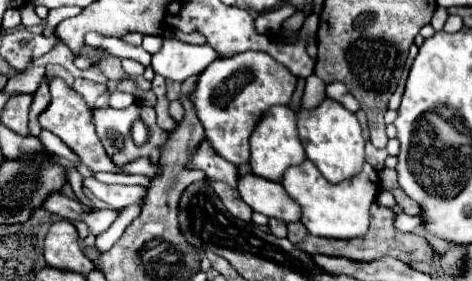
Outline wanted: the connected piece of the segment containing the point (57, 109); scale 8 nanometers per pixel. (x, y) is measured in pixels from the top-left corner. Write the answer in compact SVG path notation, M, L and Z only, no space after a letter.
M52 79L50 81L50 93L52 93L52 101L48 105L48 109L38 117L42 129L48 129L50 133L58 135L80 159L82 165L88 165L92 171L96 173L124 173L124 175L146 175L150 179L156 179L160 175L160 163L152 163L150 157L140 157L132 163L126 163L124 167L116 167L112 163L112 159L106 155L104 147L100 145L100 139L96 137L96 127L92 125L92 111L86 107L84 99L70 89L62 79Z

